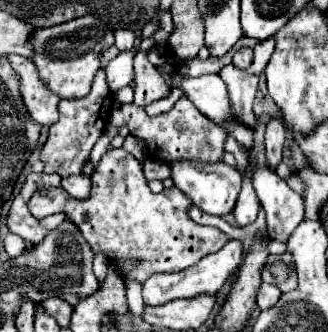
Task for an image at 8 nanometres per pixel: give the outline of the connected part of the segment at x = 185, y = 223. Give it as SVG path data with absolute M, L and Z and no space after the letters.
M126 153L124 161L118 163L116 169L100 169L100 165L104 165L104 159L98 161L94 173L92 173L92 191L88 199L74 199L70 197L64 189L40 189L32 195L28 207L30 213L36 219L54 215L54 213L64 213L82 233L82 237L88 241L88 245L92 247L94 253L102 253L110 263L116 265L118 273L122 275L124 281L138 281L144 283L152 273L178 273L190 265L194 265L196 261L200 261L202 257L216 253L218 249L222 249L230 239L226 233L222 233L220 229L214 227L202 227L198 223L194 223L188 217L188 197L184 197L184 193L180 193L180 189L172 187L172 189L164 189L162 193L152 193L148 187L148 181L142 173L142 163L132 159L132 155Z

